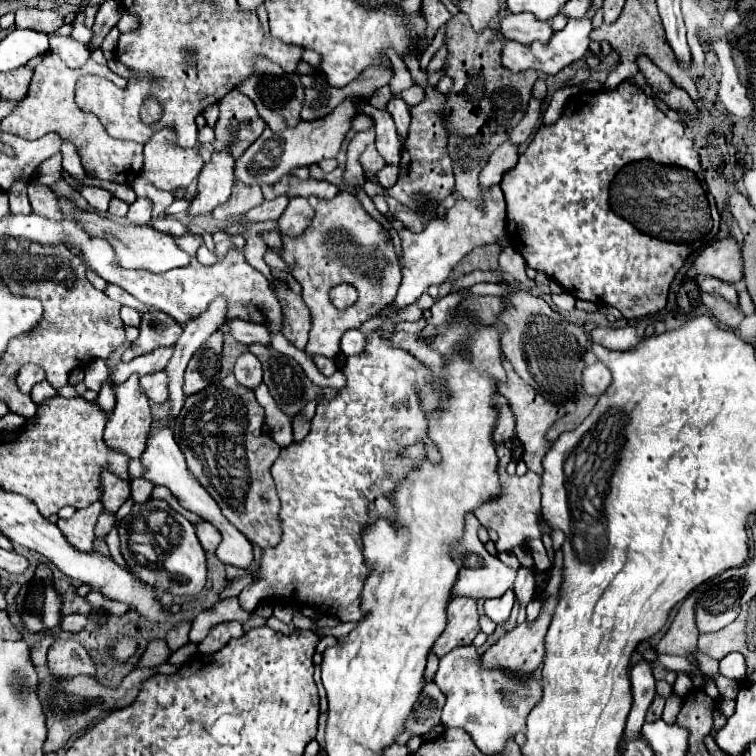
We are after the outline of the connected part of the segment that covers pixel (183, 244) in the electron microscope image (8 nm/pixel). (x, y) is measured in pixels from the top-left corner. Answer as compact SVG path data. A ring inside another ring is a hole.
M183 235L183 237L177 237L177 243L181 249L185 249L191 257L197 253L197 247L201 245L201 235Z

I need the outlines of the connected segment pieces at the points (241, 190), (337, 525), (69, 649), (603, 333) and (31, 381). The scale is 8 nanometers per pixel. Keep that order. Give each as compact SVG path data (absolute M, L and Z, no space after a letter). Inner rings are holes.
M233 185L233 193L229 197L229 201L225 201L225 205L219 205L215 211L213 211L213 219L217 221L223 221L225 225L231 225L227 221L227 217L231 215L241 215L241 213L247 213L249 209L257 207L263 203L263 195L261 195L261 187L253 185L253 187L247 187L247 185Z
M369 333L367 335L367 343L365 343L365 349L363 353L359 355L353 355L347 359L345 367L343 367L343 373L347 377L347 387L343 387L337 395L337 399L333 401L321 401L317 405L317 413L315 417L311 419L311 431L309 435L301 441L301 443L291 443L289 447L281 449L281 455L277 457L277 461L273 463L271 467L271 475L275 479L275 485L277 485L277 493L279 493L279 499L281 499L281 511L279 511L279 521L281 521L281 529L283 529L283 537L279 541L279 545L275 545L273 549L265 549L263 551L263 559L261 559L261 571L257 573L259 575L259 581L253 583L251 587L243 589L239 593L239 603L245 611L253 611L257 607L257 603L265 597L275 597L275 599L283 599L287 603L293 605L293 601L297 603L305 603L305 605L317 605L317 607L325 607L329 615L337 617L339 621L359 621L363 617L363 613L359 611L359 595L361 595L361 589L363 589L363 581L367 577L367 565L363 561L363 551L361 551L361 529L371 523L375 517L389 517L393 515L393 509L389 505L389 501L385 501L383 493L391 491L393 489L393 481L387 477L387 469L393 471L393 463L395 463L395 457L397 453L405 447L405 445L413 445L419 437L425 439L425 429L427 429L427 421L425 421L425 413L421 411L421 405L419 405L419 397L417 397L417 389L423 389L431 379L433 379L433 371L429 367L425 367L421 361L417 361L413 355L409 355L407 351L403 349L397 349L397 347L391 347L387 343L387 339L391 337L393 333ZM375 501L375 509L369 510L369 505Z
M57 639L49 649L47 663L55 677L73 677L79 673L95 677L97 673L87 649L73 639Z
M597 327L591 333L593 341L613 349L613 351L629 351L641 343L637 337L637 327L623 327L623 329L611 329L611 327Z
M25 365L25 367L21 369L19 377L17 377L17 385L19 385L19 389L21 389L23 393L29 393L31 387L33 387L35 383L43 381L43 379L45 379L45 373L43 373L41 367L37 367L37 365Z

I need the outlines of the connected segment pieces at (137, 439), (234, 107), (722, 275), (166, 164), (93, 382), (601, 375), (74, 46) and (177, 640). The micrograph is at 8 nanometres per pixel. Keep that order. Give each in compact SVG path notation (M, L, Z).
M133 375L115 389L117 403L105 427L105 443L121 449L131 459L139 459L145 451L145 439L149 433L151 405L141 391L139 377Z
M233 89L219 103L219 119L215 123L213 151L229 151L235 159L263 133L265 123L253 101Z
M733 237L707 245L695 259L697 275L717 277L727 283L735 283L743 277L741 245Z
M165 127L165 129L159 129L145 145L145 163L143 163L141 175L145 179L149 179L155 187L165 189L165 191L175 191L175 189L187 187L193 179L199 177L201 167L205 165L201 153L199 153L199 147L201 147L199 141L191 149L181 149L175 143L175 139L177 139L177 133L173 133L173 129L169 129L169 127Z
M96 359L85 369L84 384L89 390L99 392L101 384L109 375L104 360Z
M601 361L589 365L583 369L583 389L589 395L601 395L611 385L611 373L609 367Z
M51 37L49 41L51 41L51 51L59 53L63 61L73 69L79 69L81 65L85 65L85 61L91 59L89 49L69 37Z
M181 623L179 627L175 627L173 631L167 633L167 645L171 647L171 651L177 651L179 647L185 645L189 629L191 629L191 623Z

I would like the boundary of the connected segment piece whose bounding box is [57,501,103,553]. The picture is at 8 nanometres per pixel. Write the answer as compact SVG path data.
M97 501L85 509L75 511L75 515L69 519L59 519L57 525L71 545L89 553L93 551L95 545L95 523L101 513L103 513L103 505Z

